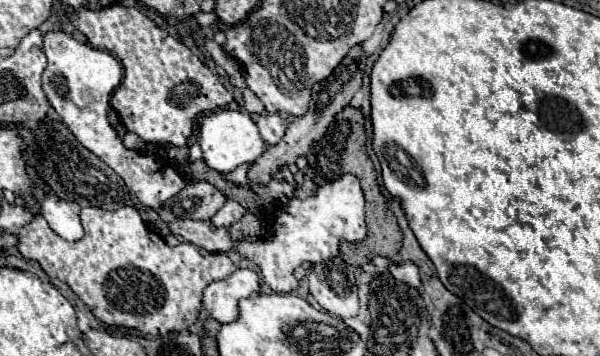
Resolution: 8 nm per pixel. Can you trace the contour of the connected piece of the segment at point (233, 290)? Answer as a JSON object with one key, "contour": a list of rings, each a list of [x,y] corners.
{"contour":[[[238,268],[234,276],[210,284],[204,292],[204,310],[218,322],[234,322],[238,318],[238,300],[260,290],[260,276],[250,268]]]}

